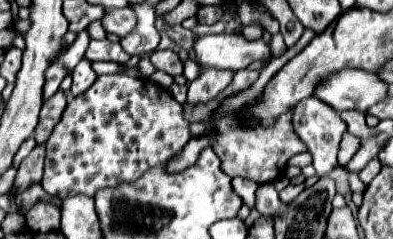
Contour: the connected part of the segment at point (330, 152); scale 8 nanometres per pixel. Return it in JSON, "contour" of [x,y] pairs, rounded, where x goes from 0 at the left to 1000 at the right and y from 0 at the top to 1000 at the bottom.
{"contour":[[[799,402],[763,418],[748,444],[748,544],[794,644],[809,736],[855,703],[855,636],[865,577],[880,552],[880,519],[850,452],[819,435],[819,418],[804,418]]]}

